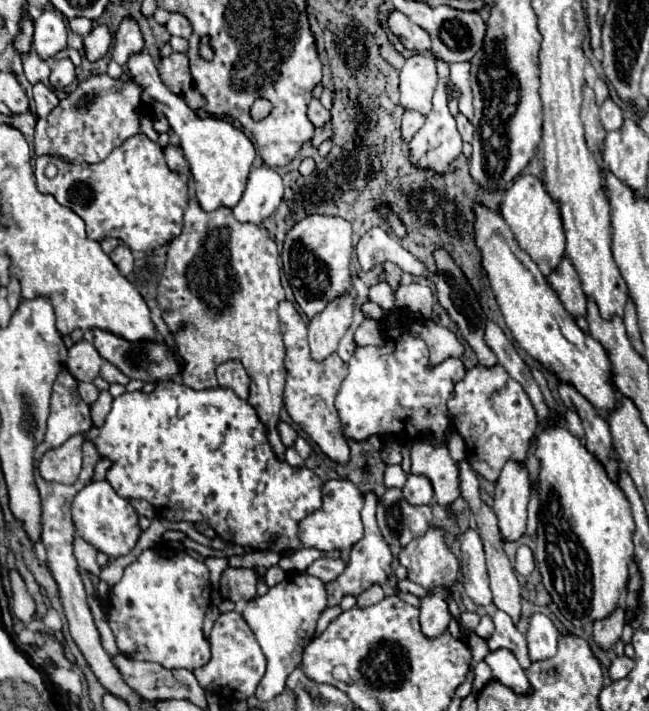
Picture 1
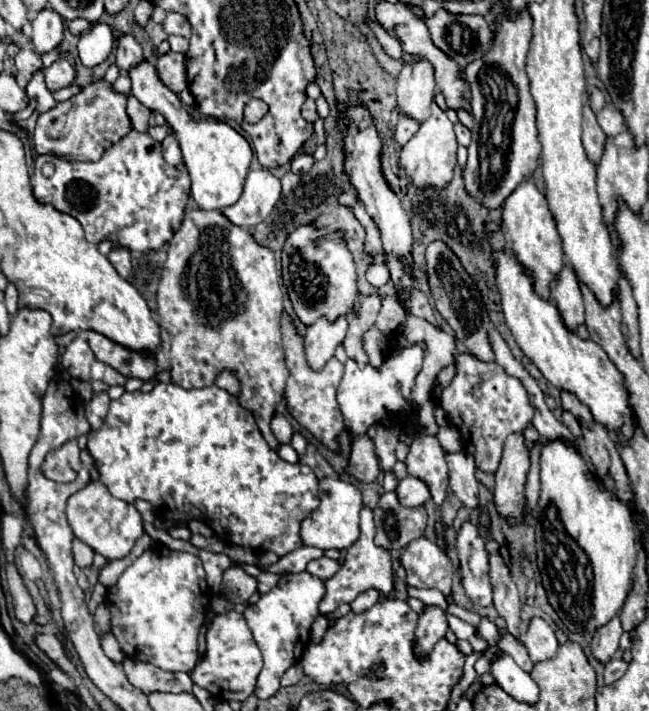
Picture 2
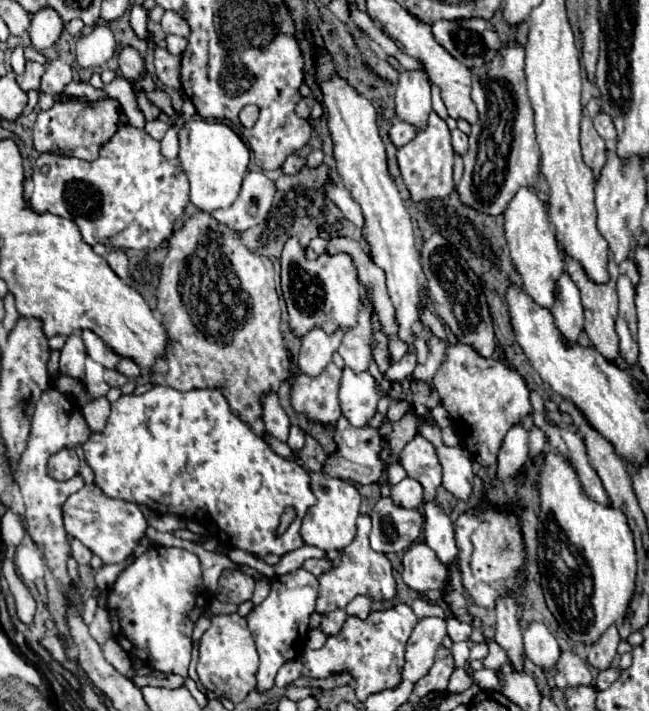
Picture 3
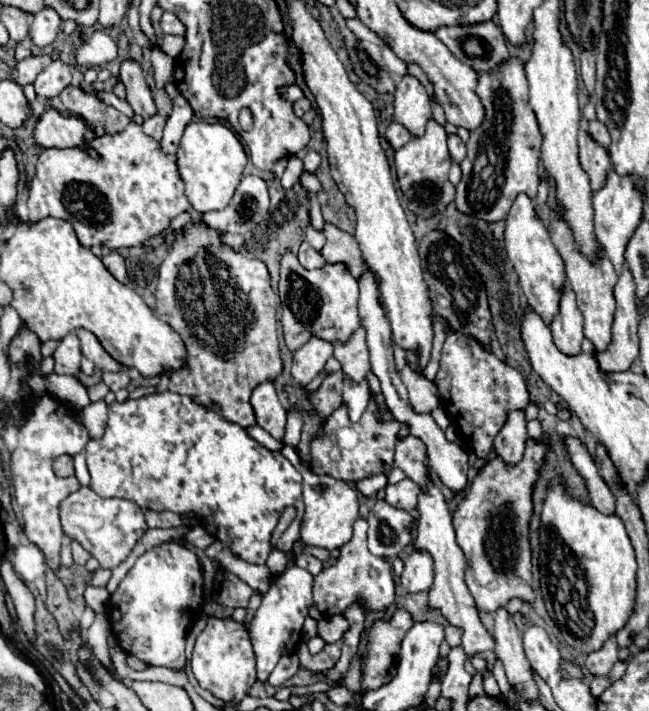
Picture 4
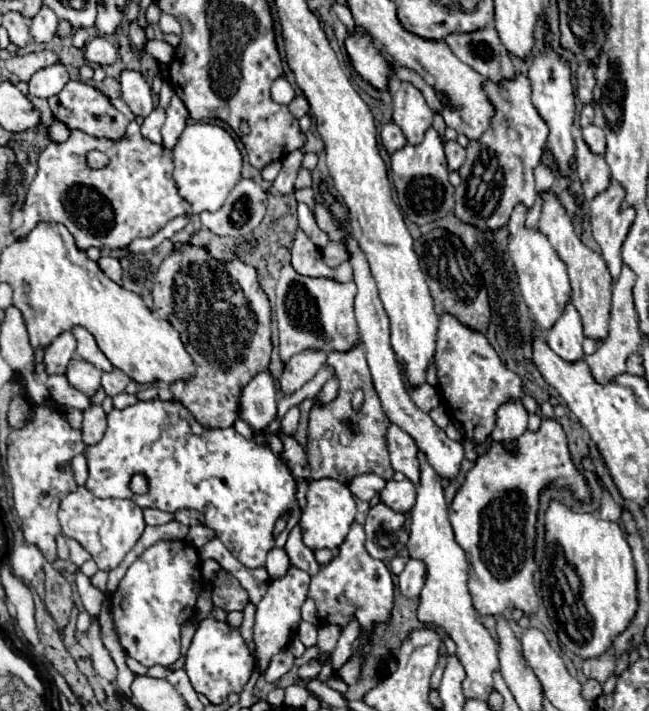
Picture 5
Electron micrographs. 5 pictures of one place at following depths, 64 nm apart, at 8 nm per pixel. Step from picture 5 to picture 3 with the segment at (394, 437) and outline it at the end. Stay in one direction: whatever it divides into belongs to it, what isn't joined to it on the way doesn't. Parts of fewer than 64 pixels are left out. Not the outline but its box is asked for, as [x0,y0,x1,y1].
[398,436,442,500]

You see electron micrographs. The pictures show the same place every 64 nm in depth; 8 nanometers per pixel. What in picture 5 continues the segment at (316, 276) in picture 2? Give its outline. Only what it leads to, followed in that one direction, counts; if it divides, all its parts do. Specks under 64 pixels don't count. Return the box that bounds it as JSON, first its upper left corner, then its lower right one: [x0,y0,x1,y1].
[276,266,360,362]

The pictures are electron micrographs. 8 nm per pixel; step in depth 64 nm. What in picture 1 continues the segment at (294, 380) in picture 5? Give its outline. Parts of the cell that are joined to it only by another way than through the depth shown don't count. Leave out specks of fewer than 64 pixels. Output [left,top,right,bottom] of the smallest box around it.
[308,290,354,362]

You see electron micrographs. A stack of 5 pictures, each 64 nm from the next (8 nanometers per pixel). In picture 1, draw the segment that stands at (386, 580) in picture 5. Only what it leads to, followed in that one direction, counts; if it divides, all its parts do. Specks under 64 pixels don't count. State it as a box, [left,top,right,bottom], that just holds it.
[326,492,392,608]

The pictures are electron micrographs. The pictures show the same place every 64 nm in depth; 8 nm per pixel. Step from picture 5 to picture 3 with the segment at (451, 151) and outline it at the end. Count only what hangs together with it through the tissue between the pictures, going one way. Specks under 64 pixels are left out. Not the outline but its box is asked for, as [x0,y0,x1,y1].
[452,128,468,154]

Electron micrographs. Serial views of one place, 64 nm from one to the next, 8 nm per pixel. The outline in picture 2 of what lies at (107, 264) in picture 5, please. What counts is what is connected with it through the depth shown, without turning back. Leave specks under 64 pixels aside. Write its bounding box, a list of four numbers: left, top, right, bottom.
[108,248,130,278]

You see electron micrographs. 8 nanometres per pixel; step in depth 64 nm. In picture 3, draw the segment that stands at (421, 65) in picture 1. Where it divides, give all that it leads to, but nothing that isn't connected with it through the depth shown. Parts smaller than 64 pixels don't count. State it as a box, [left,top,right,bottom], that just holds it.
[396,70,430,130]

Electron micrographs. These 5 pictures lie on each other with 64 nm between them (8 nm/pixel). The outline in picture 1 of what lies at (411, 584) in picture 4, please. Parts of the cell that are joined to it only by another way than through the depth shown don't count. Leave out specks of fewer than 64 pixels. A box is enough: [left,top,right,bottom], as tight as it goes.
[400,528,458,592]

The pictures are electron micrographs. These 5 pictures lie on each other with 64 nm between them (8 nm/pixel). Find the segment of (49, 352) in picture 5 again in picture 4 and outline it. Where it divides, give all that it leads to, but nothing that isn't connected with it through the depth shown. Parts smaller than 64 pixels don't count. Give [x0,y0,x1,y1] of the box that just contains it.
[52,334,80,376]

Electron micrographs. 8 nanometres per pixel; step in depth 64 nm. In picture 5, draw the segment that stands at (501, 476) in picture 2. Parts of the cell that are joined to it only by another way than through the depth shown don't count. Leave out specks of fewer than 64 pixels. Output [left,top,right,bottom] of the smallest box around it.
[490,400,528,448]

